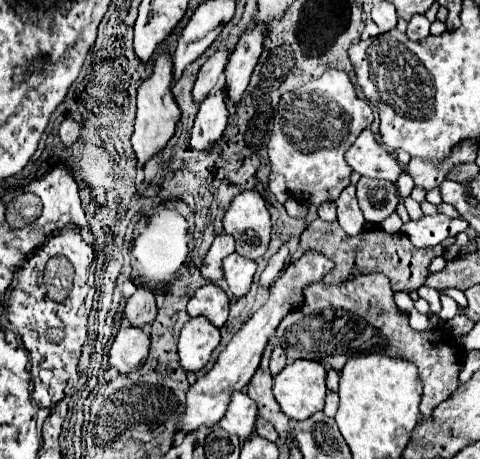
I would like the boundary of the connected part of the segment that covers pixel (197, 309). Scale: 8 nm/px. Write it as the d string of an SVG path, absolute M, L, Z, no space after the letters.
M206 284L202 288L196 290L196 294L190 298L188 302L188 314L190 316L206 316L212 324L218 324L218 328L222 328L222 324L228 318L228 294L216 286L216 284Z

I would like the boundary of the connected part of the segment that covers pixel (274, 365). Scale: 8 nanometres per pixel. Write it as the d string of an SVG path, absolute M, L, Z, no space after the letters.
M276 346L276 348L274 348L274 352L272 352L270 370L272 370L272 374L276 376L284 366L286 366L286 352L284 352L284 348L282 348L282 346Z

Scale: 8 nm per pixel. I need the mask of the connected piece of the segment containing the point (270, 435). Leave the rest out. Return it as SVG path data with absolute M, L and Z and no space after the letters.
M258 418L258 420L256 420L256 432L258 432L262 438L270 440L270 442L276 442L276 440L278 440L278 432L276 432L274 426L272 426L268 420L264 420L264 418Z

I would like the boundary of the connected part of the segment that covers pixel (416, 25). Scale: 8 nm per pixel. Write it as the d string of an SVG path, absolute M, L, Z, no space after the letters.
M416 14L412 16L412 20L408 22L408 30L406 30L410 40L422 40L430 34L430 20L424 14Z

